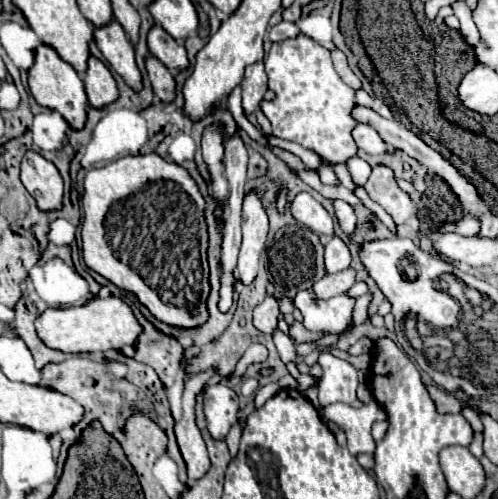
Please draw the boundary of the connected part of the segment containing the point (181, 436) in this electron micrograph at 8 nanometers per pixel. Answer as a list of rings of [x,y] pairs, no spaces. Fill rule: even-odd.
[[[214,369],[204,371],[194,375],[192,379],[186,381],[184,387],[184,395],[182,395],[182,419],[174,425],[174,433],[176,433],[176,441],[180,447],[180,453],[186,461],[186,471],[188,471],[188,479],[196,481],[200,479],[208,469],[210,469],[210,459],[206,453],[206,443],[204,437],[196,425],[196,397],[200,395],[200,391],[204,389],[206,381],[214,375]]]

